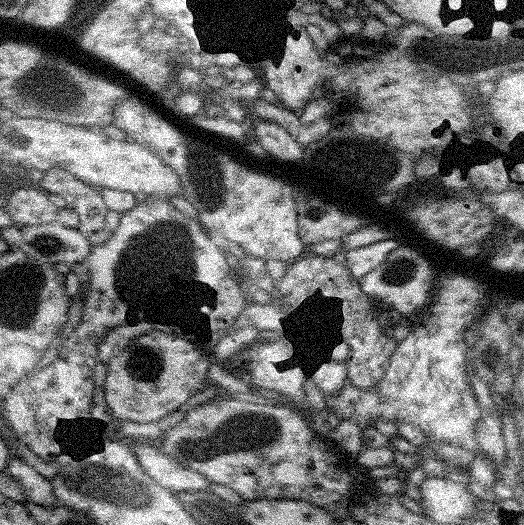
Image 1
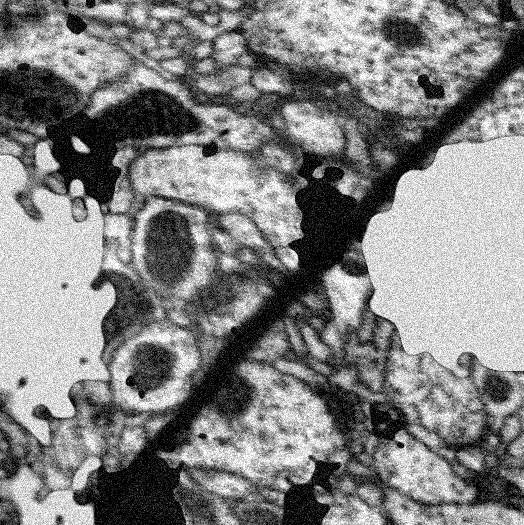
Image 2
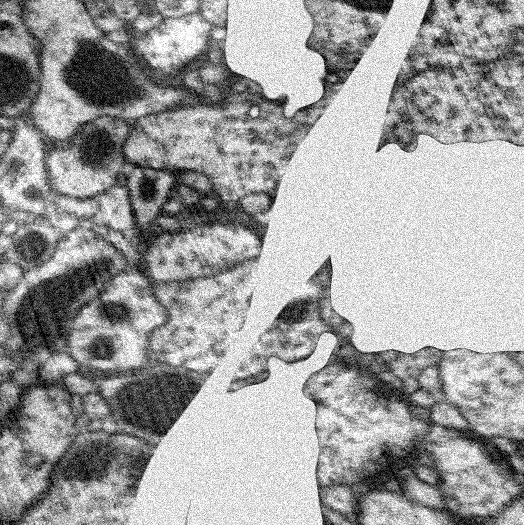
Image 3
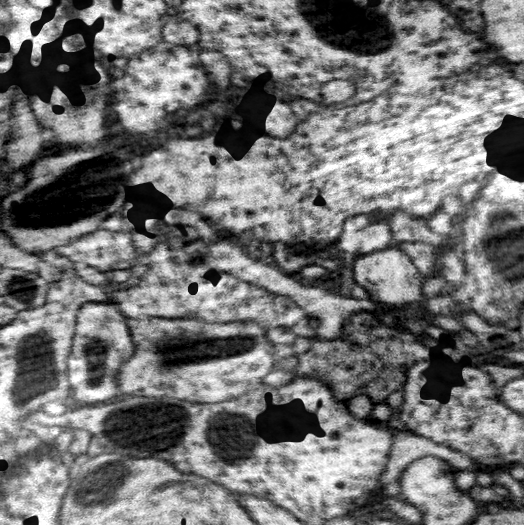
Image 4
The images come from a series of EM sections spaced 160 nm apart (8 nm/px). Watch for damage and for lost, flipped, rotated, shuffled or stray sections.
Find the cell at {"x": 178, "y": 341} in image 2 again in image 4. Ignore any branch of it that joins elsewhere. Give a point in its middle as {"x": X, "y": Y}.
{"x": 104, "y": 341}

